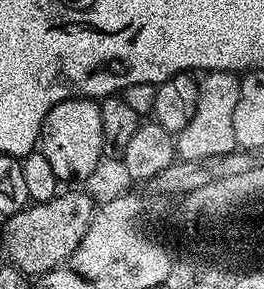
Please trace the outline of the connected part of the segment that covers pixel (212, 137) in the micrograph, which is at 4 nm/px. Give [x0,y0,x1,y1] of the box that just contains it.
[176,72,241,160]

